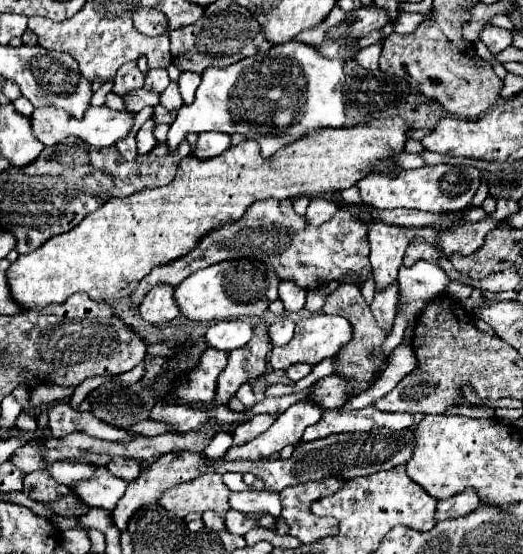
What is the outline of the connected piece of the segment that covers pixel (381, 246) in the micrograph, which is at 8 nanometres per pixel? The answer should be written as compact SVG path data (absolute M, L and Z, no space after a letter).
M371 208L369 228L369 248L371 248L371 266L377 286L387 286L387 282L397 280L397 270L403 262L403 254L413 238L427 238L435 242L443 230L437 228L409 228L397 224L385 224L377 216L377 208Z

